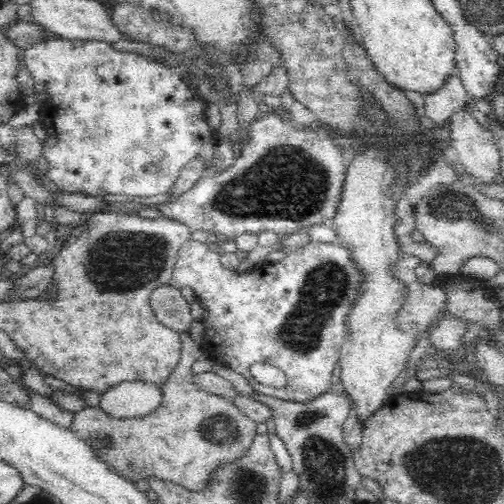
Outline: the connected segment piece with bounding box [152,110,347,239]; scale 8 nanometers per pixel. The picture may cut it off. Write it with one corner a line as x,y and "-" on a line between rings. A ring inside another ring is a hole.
282,110
275,113
259,112
249,124
248,140
237,149
234,164
230,168
205,174
190,191
152,208
161,211
164,218
186,224
192,231
203,230
222,239
234,239
246,233
258,235
266,230
287,236
304,226
330,223
337,214
347,174
342,150
316,124
302,128
296,128
294,124

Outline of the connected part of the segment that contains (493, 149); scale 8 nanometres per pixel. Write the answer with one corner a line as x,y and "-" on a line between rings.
466,107
456,110
449,118
451,146
458,153
459,165
469,176
472,176
477,182
477,186
486,186
494,184
494,177
499,174
501,168
501,155
493,134
486,131
480,122
472,115
470,109

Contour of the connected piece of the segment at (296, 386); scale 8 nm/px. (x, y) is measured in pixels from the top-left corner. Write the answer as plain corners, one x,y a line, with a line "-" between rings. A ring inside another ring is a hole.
191,238
179,248
169,283
176,289
191,288
204,308
200,320
205,331
203,352
243,375
256,392
269,397
306,402
333,390
332,370
341,357
346,334
345,320
362,286
362,272
353,262
349,250
334,243
310,241
302,247
293,248
280,261
252,267
248,274
227,269
220,263
220,256
222,253
208,249
205,242
-
256,362
280,368
286,375
286,386
277,389
260,384
250,372
250,366

